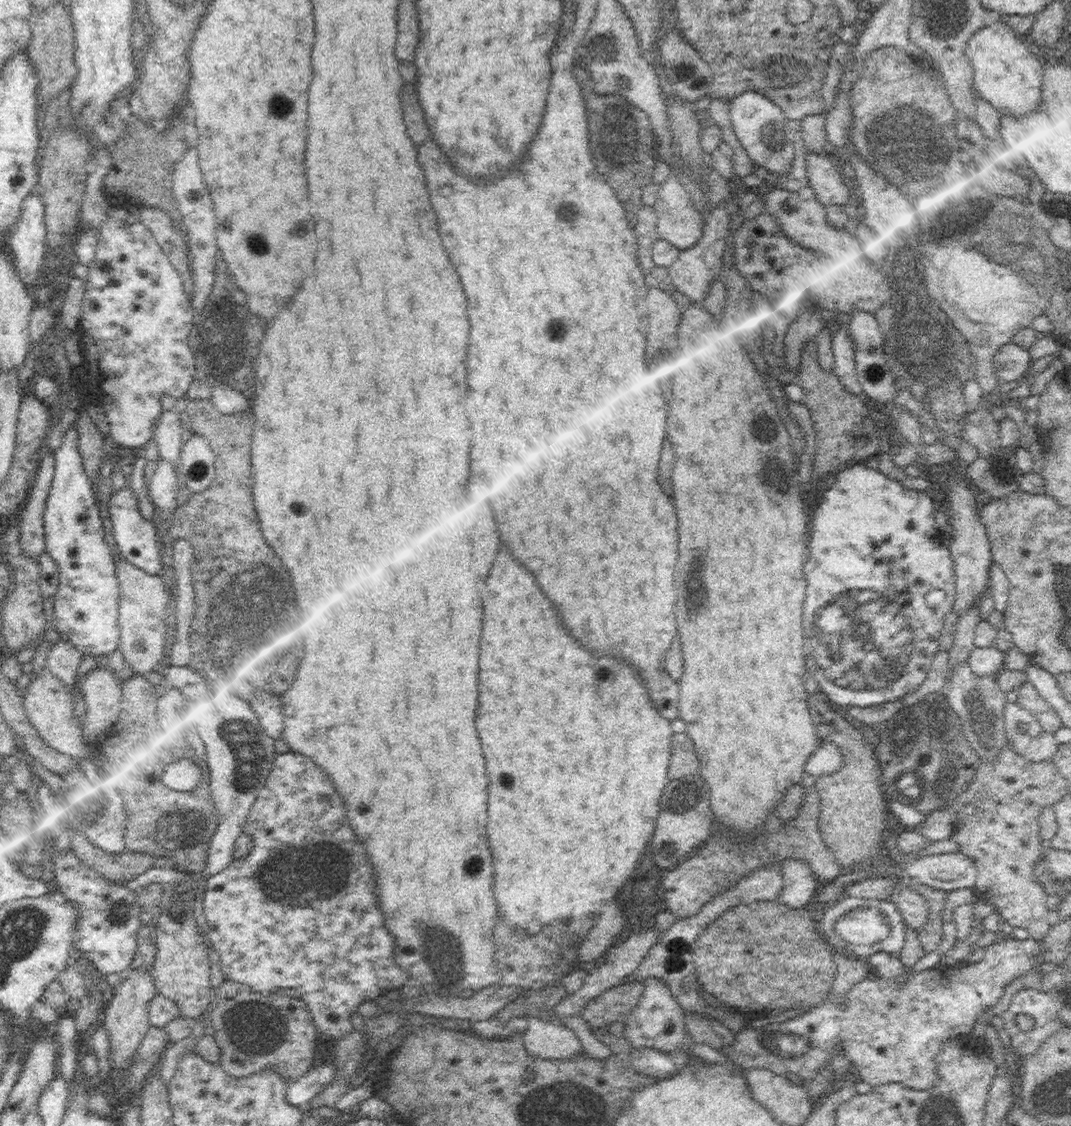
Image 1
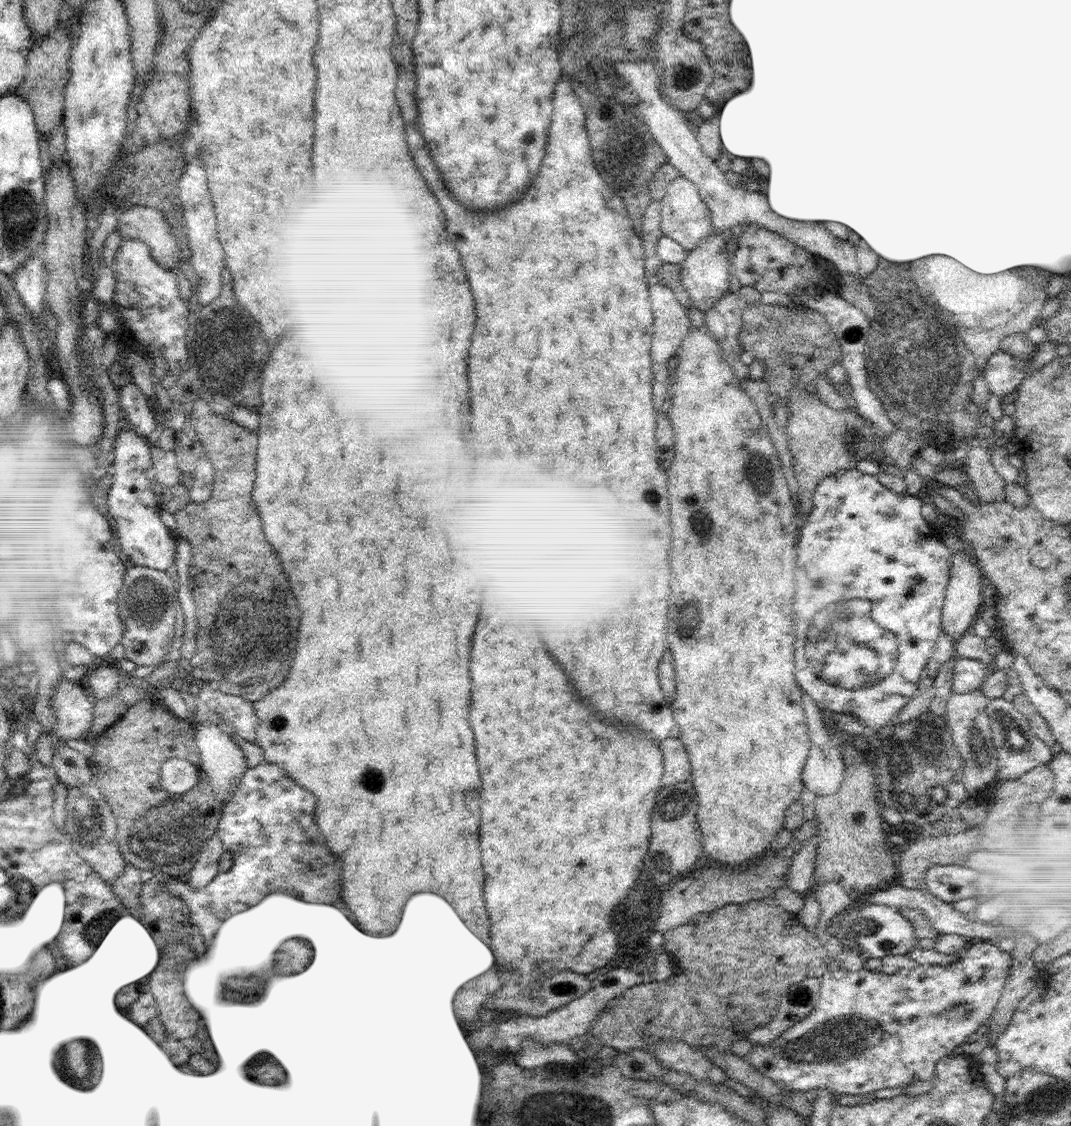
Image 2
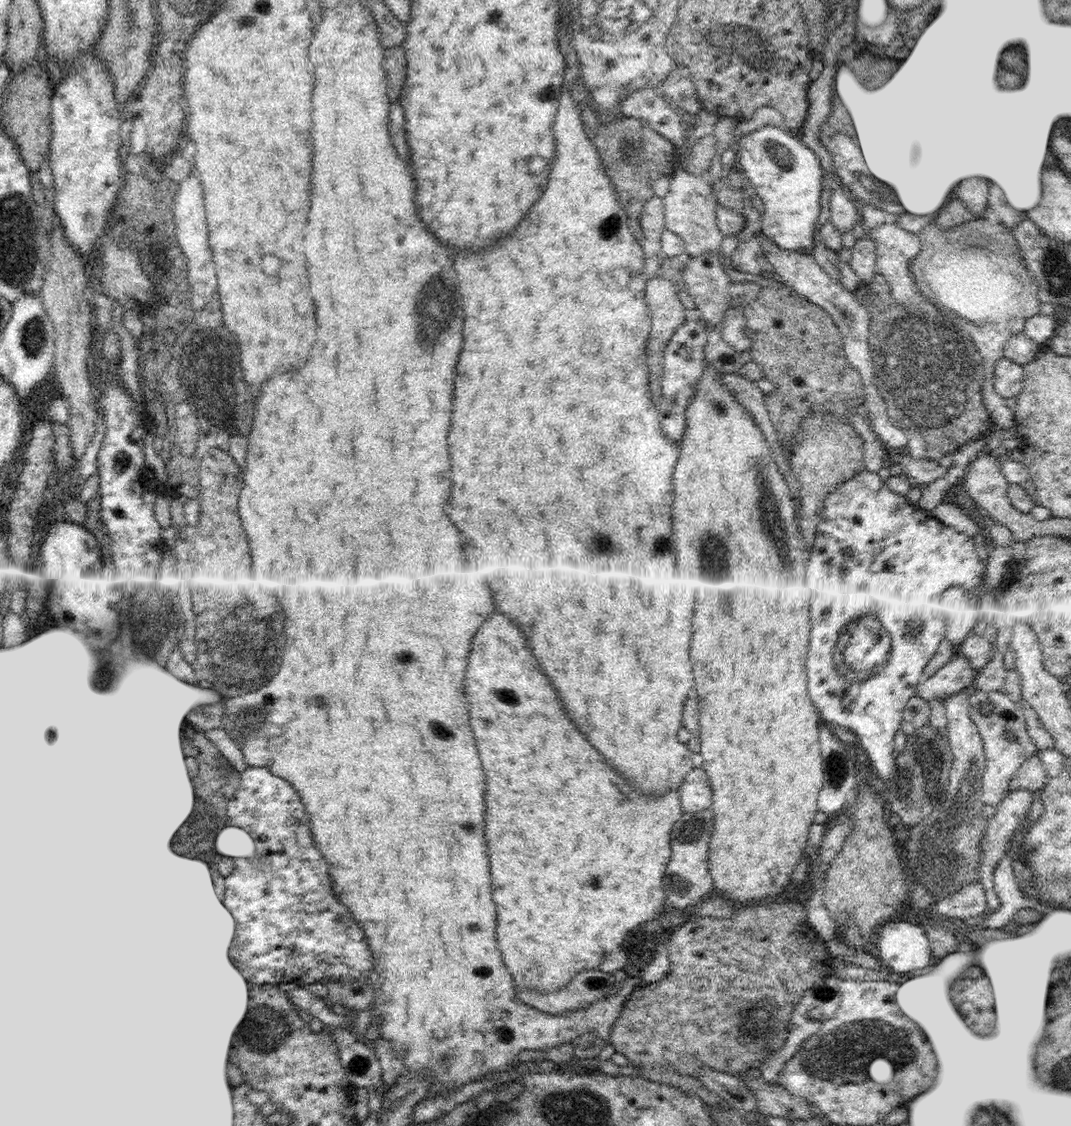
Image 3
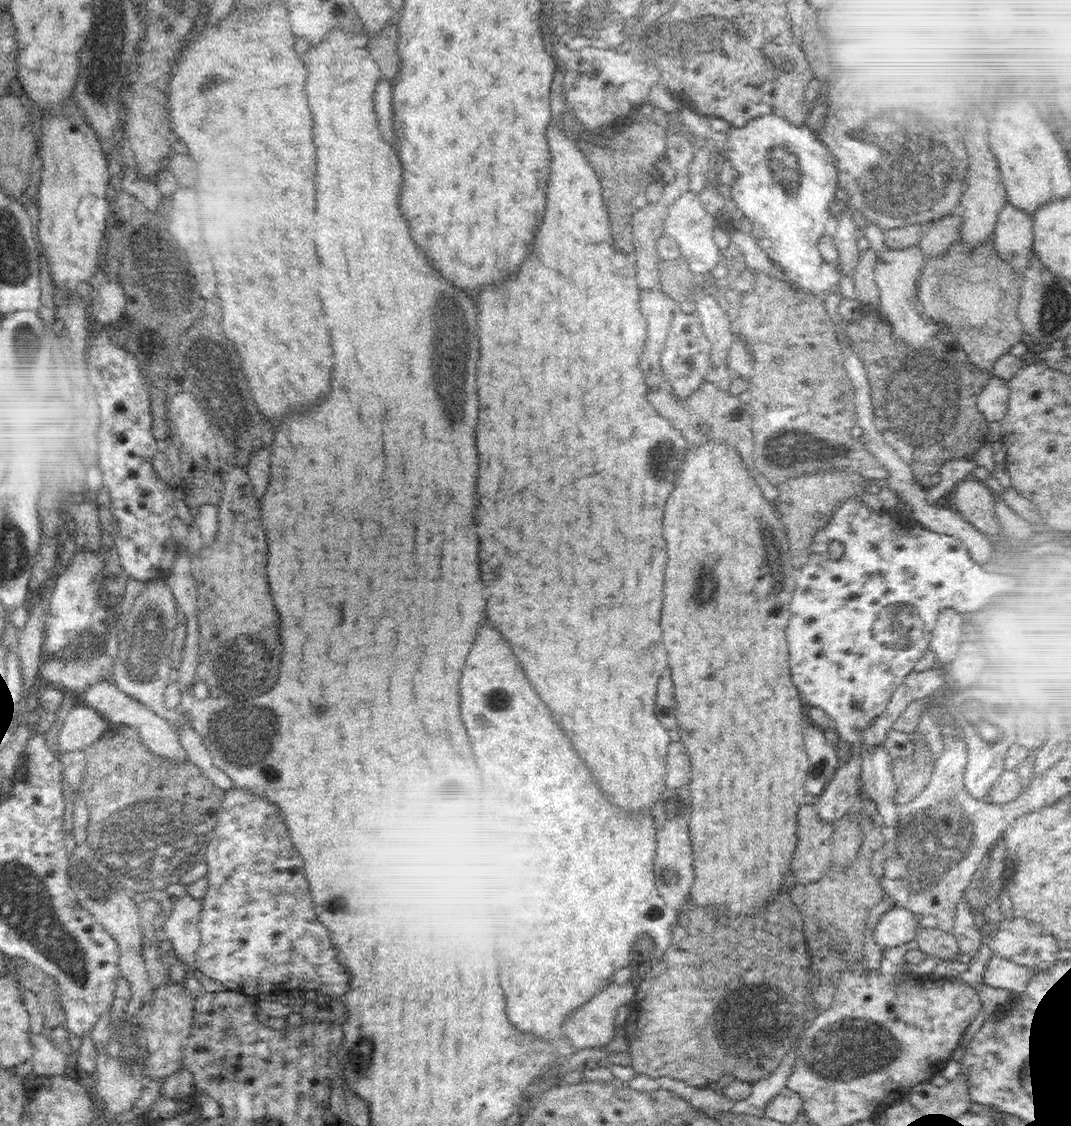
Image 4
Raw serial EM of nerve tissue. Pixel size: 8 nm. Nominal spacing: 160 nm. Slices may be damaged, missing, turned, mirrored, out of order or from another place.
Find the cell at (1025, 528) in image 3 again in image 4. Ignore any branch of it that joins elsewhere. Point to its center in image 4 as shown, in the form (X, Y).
(976, 501)

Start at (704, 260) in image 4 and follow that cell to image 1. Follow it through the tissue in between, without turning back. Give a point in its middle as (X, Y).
(680, 223)

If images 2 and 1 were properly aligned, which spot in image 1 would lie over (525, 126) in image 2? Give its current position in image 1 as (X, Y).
(519, 130)

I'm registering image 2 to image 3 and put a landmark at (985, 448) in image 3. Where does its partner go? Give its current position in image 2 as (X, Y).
(973, 451)

